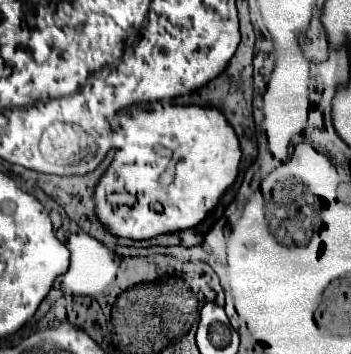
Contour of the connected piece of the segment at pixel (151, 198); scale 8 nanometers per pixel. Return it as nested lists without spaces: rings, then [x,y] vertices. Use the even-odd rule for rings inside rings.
[[[171,99],[139,106],[149,106],[149,111],[128,107],[114,115],[113,127],[124,134],[125,145],[95,189],[99,221],[113,235],[137,241],[201,223],[235,181],[241,159],[237,135],[221,111],[179,107]]]

